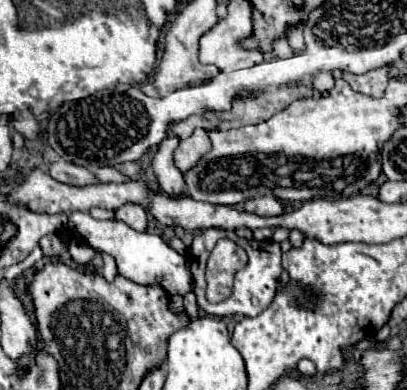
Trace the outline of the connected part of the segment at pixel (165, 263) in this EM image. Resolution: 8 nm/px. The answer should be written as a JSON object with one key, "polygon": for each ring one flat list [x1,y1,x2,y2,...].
{"polygon":[[73,213,69,217,69,229,73,235,87,241,93,249,111,255,117,261,117,271,129,281,137,281,139,285,153,285,153,281,161,281,169,295,185,295,193,289,193,279,187,267,187,259,171,249,159,235,137,233,121,221,97,221,87,213]]}

